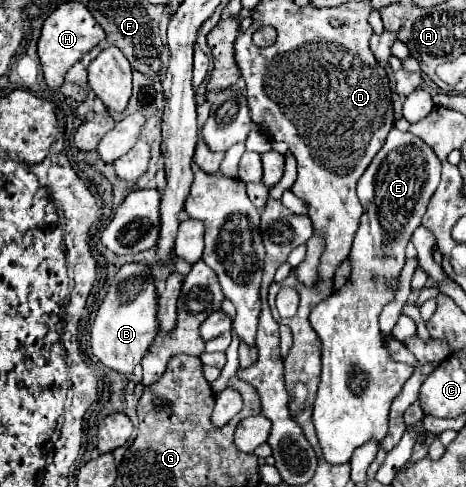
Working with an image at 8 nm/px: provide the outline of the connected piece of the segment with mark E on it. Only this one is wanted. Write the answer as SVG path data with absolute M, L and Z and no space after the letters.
M396 128L390 130L382 150L374 156L362 178L358 180L358 198L364 206L364 214L360 220L360 228L356 232L350 262L352 262L352 278L330 298L322 300L310 312L310 326L318 334L322 342L322 380L318 386L318 396L312 408L312 422L316 428L316 436L328 464L346 464L352 460L352 454L362 444L376 440L382 442L388 434L388 410L394 396L402 390L404 382L414 372L412 366L398 364L390 360L386 344L382 342L378 316L382 308L394 300L394 294L388 290L386 280L396 278L404 268L404 250L410 242L412 232L420 226L420 220L426 212L428 200L440 184L440 160L420 138L410 132L400 132Z

